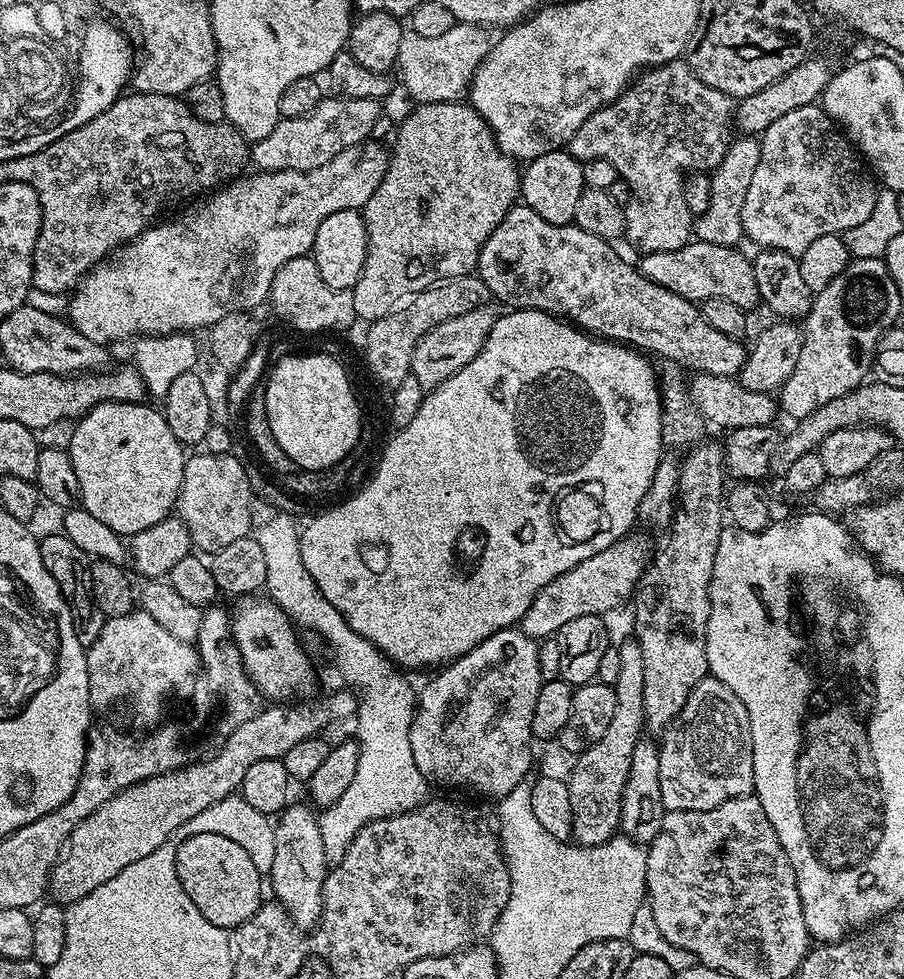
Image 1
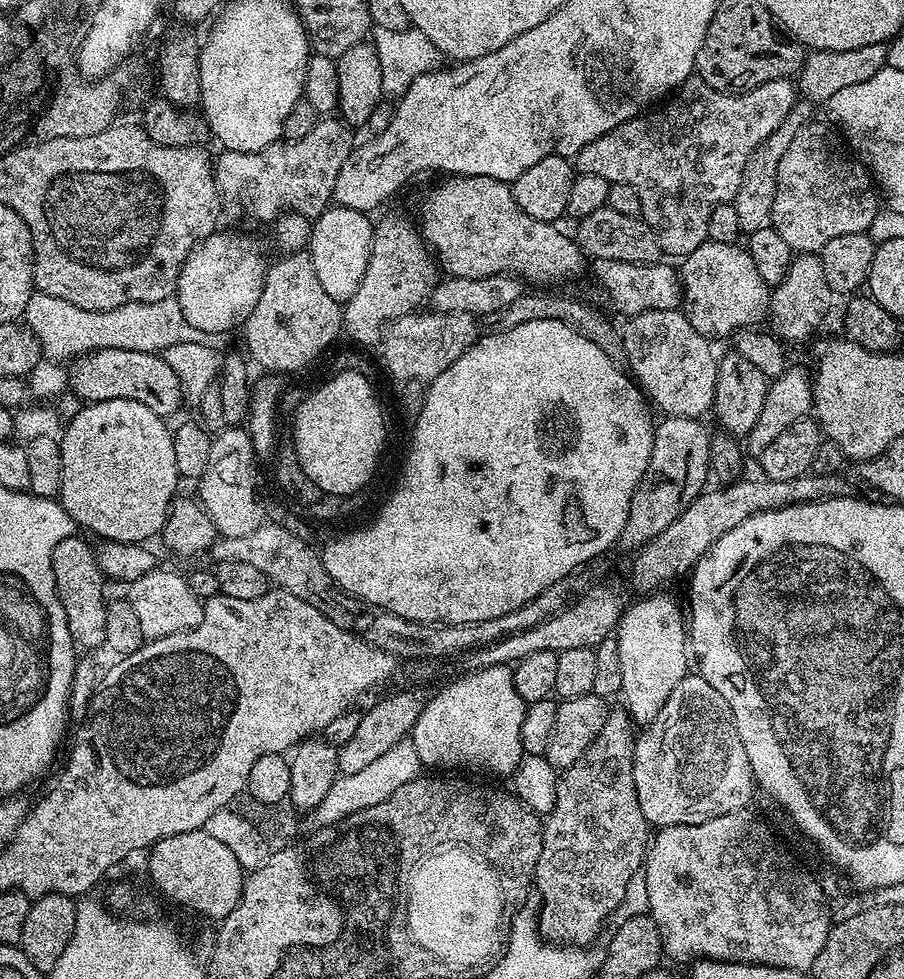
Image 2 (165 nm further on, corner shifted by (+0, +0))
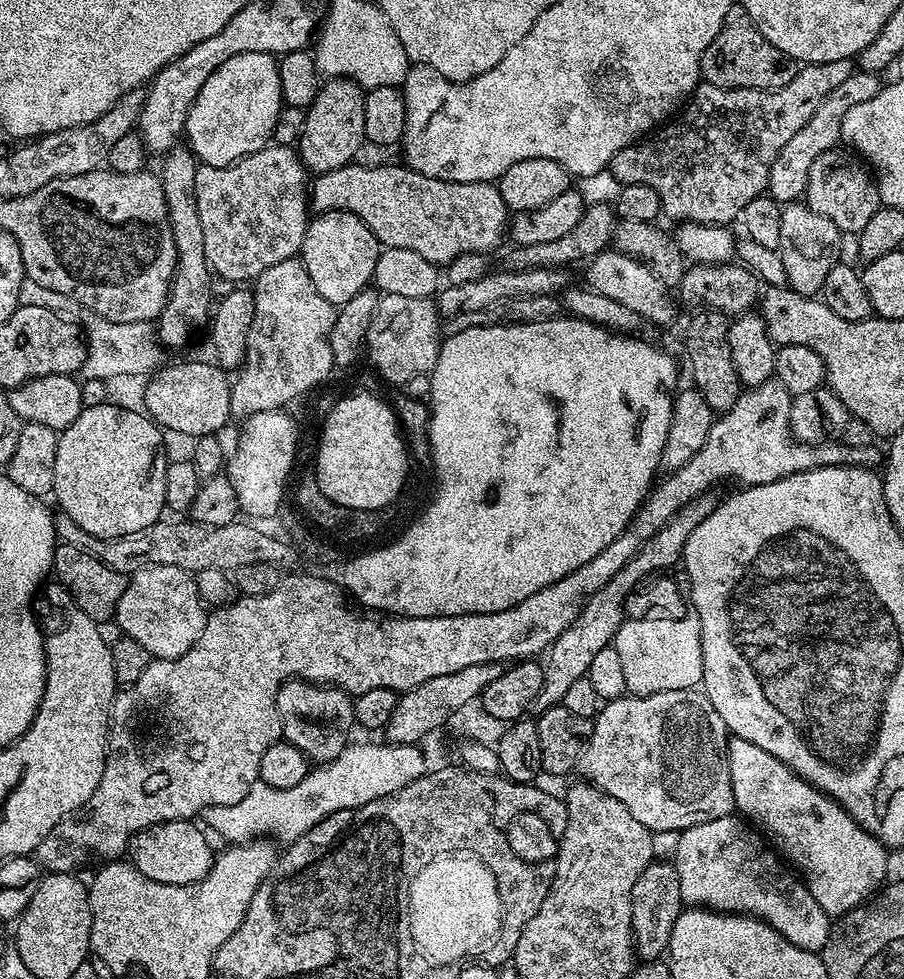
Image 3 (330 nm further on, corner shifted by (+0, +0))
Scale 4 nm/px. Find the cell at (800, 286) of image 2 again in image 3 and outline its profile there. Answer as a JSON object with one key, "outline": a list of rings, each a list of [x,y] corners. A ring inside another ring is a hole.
{"outline":[[[793,202],[781,207],[781,242],[779,254],[786,268],[787,287],[798,295],[815,297],[823,290],[823,283],[841,259],[840,239],[842,233],[830,218],[822,218],[804,202]]]}

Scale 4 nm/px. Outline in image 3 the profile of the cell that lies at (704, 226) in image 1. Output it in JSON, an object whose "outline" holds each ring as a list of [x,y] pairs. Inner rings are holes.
{"outline":[[[853,71],[842,86],[834,86],[834,90],[814,110],[810,122],[786,142],[782,148],[782,154],[774,160],[774,166],[770,170],[770,178],[766,189],[767,195],[772,197],[781,206],[799,201],[808,191],[808,179],[810,178],[810,168],[822,154],[833,151],[841,143],[840,131],[842,130],[842,118],[846,118],[846,110],[858,102],[866,102],[866,98],[874,98],[882,86],[881,77],[874,72]]]}

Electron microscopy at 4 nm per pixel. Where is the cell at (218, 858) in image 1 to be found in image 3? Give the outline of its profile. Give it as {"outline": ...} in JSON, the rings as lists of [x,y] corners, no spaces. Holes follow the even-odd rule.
{"outline":[[[171,820],[155,824],[134,834],[132,841],[128,844],[127,859],[138,870],[142,870],[146,878],[154,882],[166,882],[167,884],[198,882],[206,878],[210,870],[214,859],[214,848],[205,829],[199,823],[197,824],[192,820]]]}

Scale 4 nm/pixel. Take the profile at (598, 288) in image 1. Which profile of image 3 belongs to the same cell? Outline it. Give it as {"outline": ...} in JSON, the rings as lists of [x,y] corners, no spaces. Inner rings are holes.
{"outline":[[[353,162],[342,166],[338,170],[330,170],[329,172],[319,173],[311,181],[310,184],[310,208],[313,213],[319,214],[322,212],[349,212],[358,218],[362,218],[362,222],[366,222],[366,226],[370,226],[370,230],[374,233],[377,240],[380,241],[384,248],[402,247],[405,250],[414,250],[420,254],[426,261],[437,265],[447,266],[452,260],[458,258],[459,255],[467,252],[478,252],[483,254],[490,253],[491,248],[496,248],[500,244],[500,239],[505,239],[506,229],[510,224],[510,213],[506,202],[502,202],[502,194],[499,187],[495,183],[483,180],[482,182],[450,182],[449,180],[439,180],[438,178],[430,178],[423,176],[414,171],[413,168],[396,164],[376,164],[371,168],[368,164],[360,164],[361,162]]]}

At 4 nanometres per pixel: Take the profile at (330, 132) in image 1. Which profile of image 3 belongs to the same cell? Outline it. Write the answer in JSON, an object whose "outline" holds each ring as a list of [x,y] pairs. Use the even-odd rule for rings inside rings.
{"outline":[[[273,143],[271,146],[258,150],[238,162],[227,164],[221,168],[209,164],[200,164],[194,174],[194,194],[198,202],[198,218],[202,222],[202,246],[208,259],[208,267],[219,279],[221,276],[224,280],[236,280],[232,282],[252,282],[255,281],[257,276],[261,276],[266,270],[270,270],[270,266],[278,266],[278,262],[291,260],[299,253],[310,219],[310,173],[295,147]]]}

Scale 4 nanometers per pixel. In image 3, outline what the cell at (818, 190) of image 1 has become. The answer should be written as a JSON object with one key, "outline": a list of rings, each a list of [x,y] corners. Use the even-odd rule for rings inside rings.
{"outline":[[[840,150],[827,152],[814,162],[808,179],[808,207],[822,214],[822,218],[830,218],[830,222],[834,222],[834,226],[838,226],[844,234],[860,233],[866,222],[870,222],[870,218],[874,218],[874,214],[882,207],[875,179],[870,175],[869,169],[859,159],[856,160],[843,156]]]}

